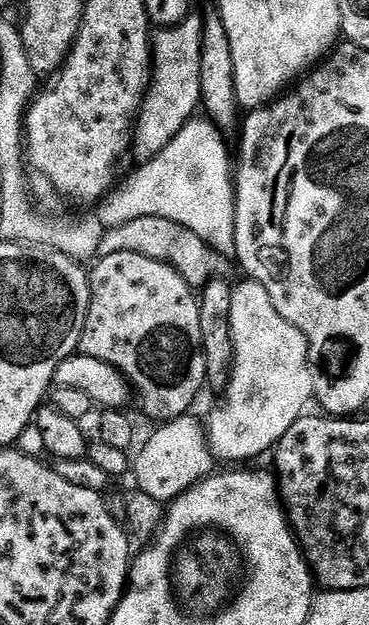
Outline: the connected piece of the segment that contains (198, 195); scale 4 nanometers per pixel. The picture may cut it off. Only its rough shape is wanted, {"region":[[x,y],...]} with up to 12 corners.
{"region":[[191,120],[97,205],[107,229],[142,217],[236,258],[234,162]]}

